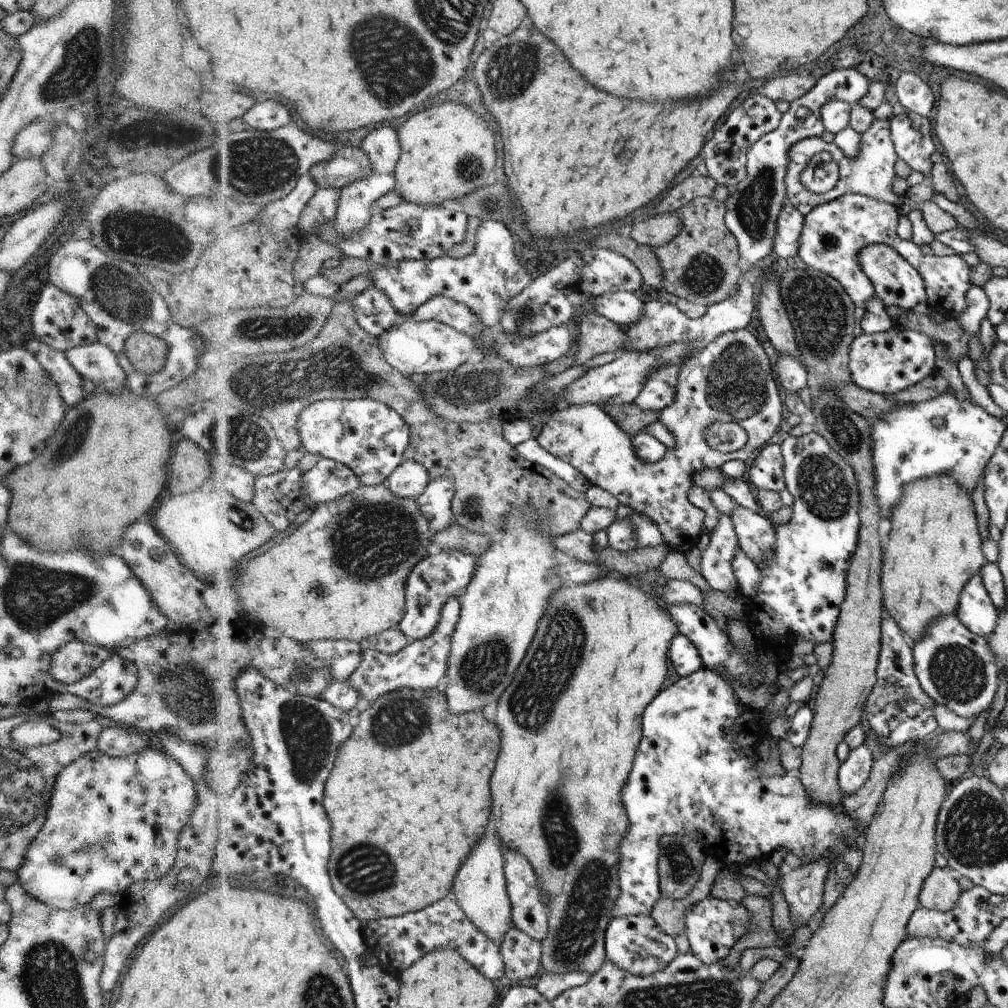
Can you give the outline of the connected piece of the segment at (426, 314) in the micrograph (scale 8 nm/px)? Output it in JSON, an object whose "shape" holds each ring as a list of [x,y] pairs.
{"shape":[[[443,295],[430,300],[425,306],[420,306],[413,319],[417,319],[418,322],[435,320],[469,335],[486,331],[485,327],[479,324],[479,319],[471,314],[465,305]]]}

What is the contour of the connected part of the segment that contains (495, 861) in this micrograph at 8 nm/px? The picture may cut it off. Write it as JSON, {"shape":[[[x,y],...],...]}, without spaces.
{"shape":[[[497,834],[478,840],[478,846],[474,846],[474,854],[466,858],[453,889],[453,896],[461,904],[468,918],[498,946],[512,926],[511,901],[506,894],[502,848],[502,839]]]}

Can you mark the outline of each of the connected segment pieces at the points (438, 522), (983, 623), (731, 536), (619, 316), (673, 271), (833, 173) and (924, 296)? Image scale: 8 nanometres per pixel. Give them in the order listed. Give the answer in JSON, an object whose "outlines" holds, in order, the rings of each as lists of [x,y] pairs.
{"outlines":[[[[436,478],[417,499],[436,533],[448,528],[453,520],[456,520],[453,510],[456,494],[457,484],[454,480]]],[[[975,575],[963,590],[959,598],[956,616],[978,637],[988,639],[996,630],[998,610],[988,596],[985,582]]],[[[720,513],[719,522],[708,535],[708,547],[700,552],[700,576],[705,586],[729,594],[732,589],[739,587],[731,568],[732,558],[739,545],[729,516]]],[[[616,292],[590,300],[595,312],[622,327],[636,325],[644,317],[645,304],[636,294]]],[[[713,196],[696,198],[678,210],[684,224],[682,231],[668,244],[653,250],[663,273],[662,290],[707,308],[737,292],[744,270],[740,272],[736,266],[740,256],[729,228],[724,226],[727,213],[724,204]]],[[[830,152],[816,153],[800,174],[802,186],[808,188],[812,194],[830,192],[838,180],[840,180],[838,162],[832,158]]],[[[882,243],[865,246],[861,254],[858,254],[858,266],[865,271],[866,278],[873,282],[875,296],[886,306],[897,306],[908,312],[913,310],[914,306],[929,303],[925,279],[922,278],[921,272],[910,266],[910,262],[906,262],[893,247]]]]}

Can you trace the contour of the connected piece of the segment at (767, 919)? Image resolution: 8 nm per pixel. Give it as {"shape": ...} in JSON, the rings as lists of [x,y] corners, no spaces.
{"shape":[[[745,896],[741,904],[750,915],[748,932],[736,941],[726,958],[721,961],[724,968],[734,968],[739,964],[740,955],[746,949],[777,947],[783,949],[780,939],[772,926],[772,903],[764,897]]]}

